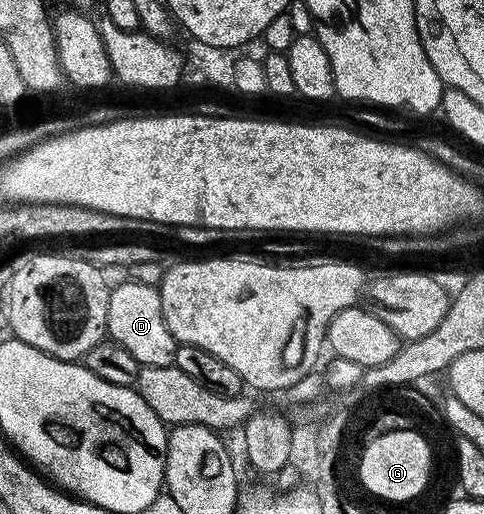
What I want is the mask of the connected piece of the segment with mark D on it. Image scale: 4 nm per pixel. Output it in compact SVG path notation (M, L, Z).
M123 280L123 285L114 285L108 299L106 332L109 340L128 351L141 366L168 367L174 363L179 342L164 323L164 311L158 289L152 285Z

